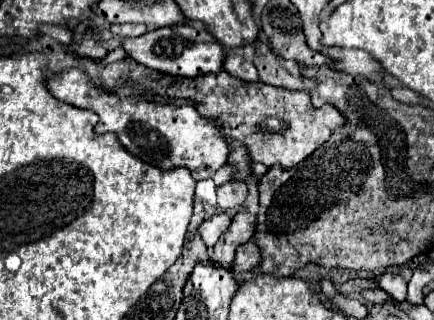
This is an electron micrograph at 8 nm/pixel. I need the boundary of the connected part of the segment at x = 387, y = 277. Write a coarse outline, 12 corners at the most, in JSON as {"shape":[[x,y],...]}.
{"shape":[[384,272],[374,282],[398,300],[406,300],[406,280]]}

